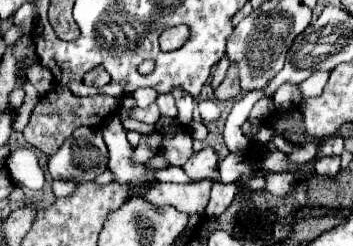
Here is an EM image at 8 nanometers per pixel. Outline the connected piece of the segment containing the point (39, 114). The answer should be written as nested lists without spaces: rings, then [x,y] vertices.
[[[56,86],[52,88],[52,92],[46,92],[44,96],[40,96],[38,104],[30,114],[30,122],[24,130],[24,138],[28,144],[42,150],[46,156],[52,156],[60,148],[60,144],[64,144],[64,140],[74,132],[74,128],[80,128],[80,126],[100,128],[100,124],[108,120],[108,116],[114,116],[116,112],[118,112],[118,98],[112,98],[112,96],[76,98],[72,96],[68,86]]]

